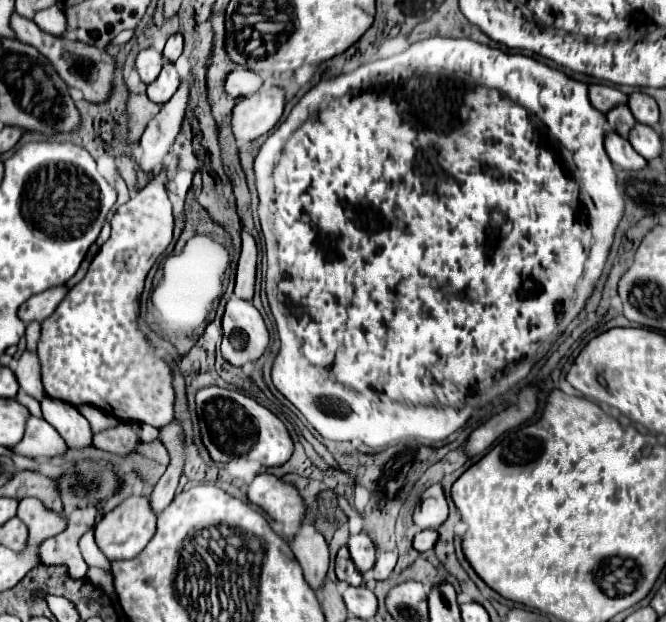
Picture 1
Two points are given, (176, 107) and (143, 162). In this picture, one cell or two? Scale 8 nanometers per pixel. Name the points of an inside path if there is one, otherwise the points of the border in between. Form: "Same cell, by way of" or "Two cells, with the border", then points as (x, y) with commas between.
Same cell, by way of (155, 150)

